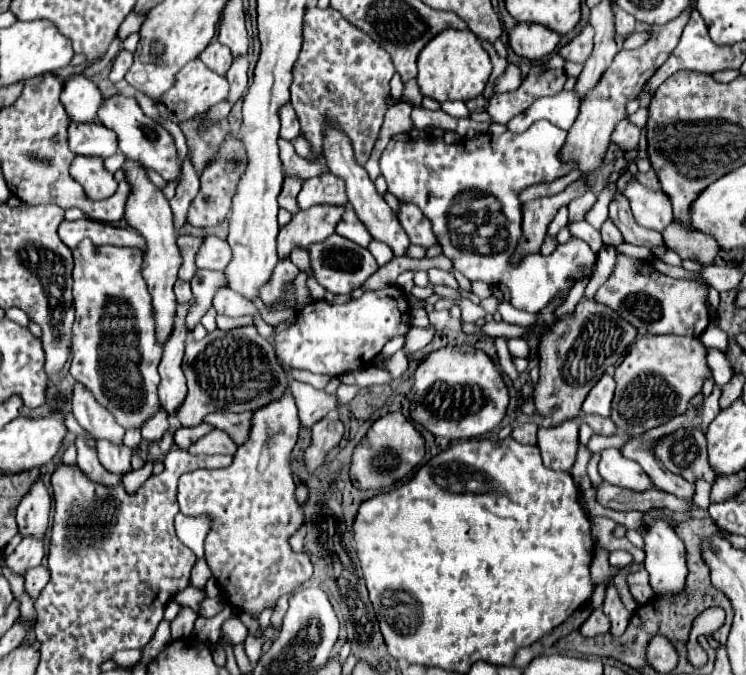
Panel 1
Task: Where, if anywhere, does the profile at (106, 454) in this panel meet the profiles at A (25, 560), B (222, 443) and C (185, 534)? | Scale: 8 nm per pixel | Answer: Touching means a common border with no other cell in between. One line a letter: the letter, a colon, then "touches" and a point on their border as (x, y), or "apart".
A: apart
B: apart
C: apart

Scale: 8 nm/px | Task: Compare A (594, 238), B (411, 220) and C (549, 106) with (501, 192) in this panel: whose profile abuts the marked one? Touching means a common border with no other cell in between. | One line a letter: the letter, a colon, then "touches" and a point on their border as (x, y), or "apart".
A: touches (586, 243)
B: touches (423, 215)
C: touches (536, 121)

